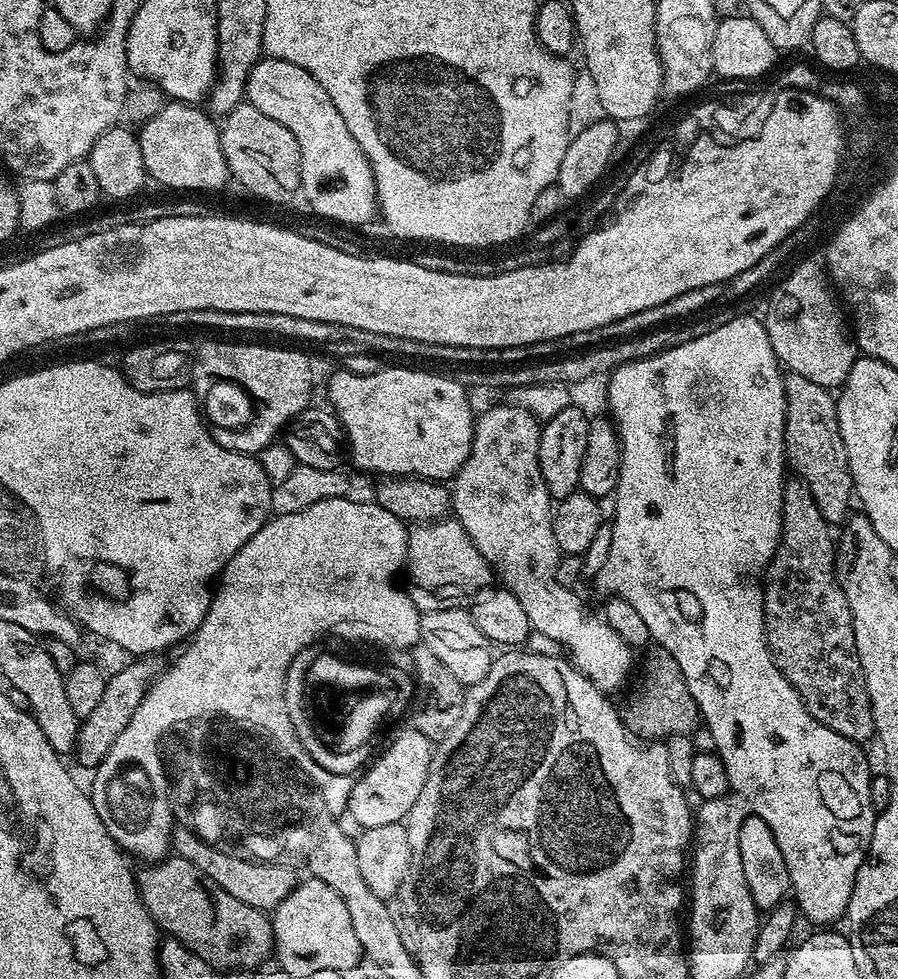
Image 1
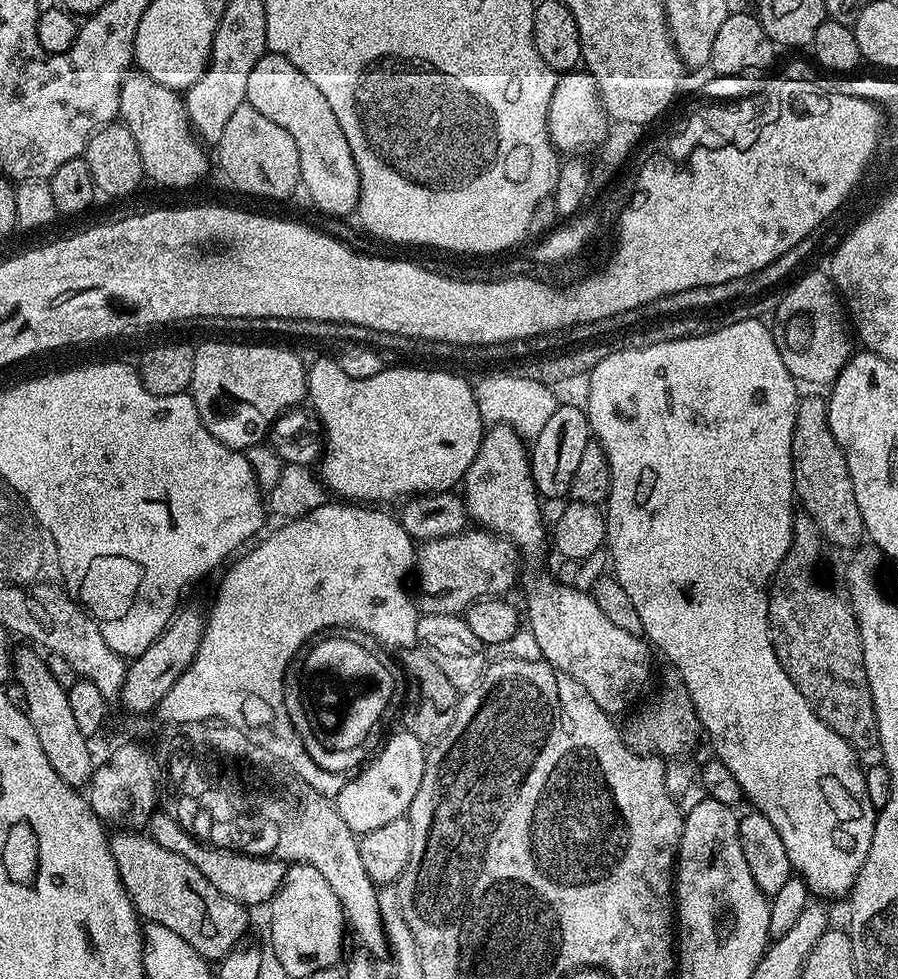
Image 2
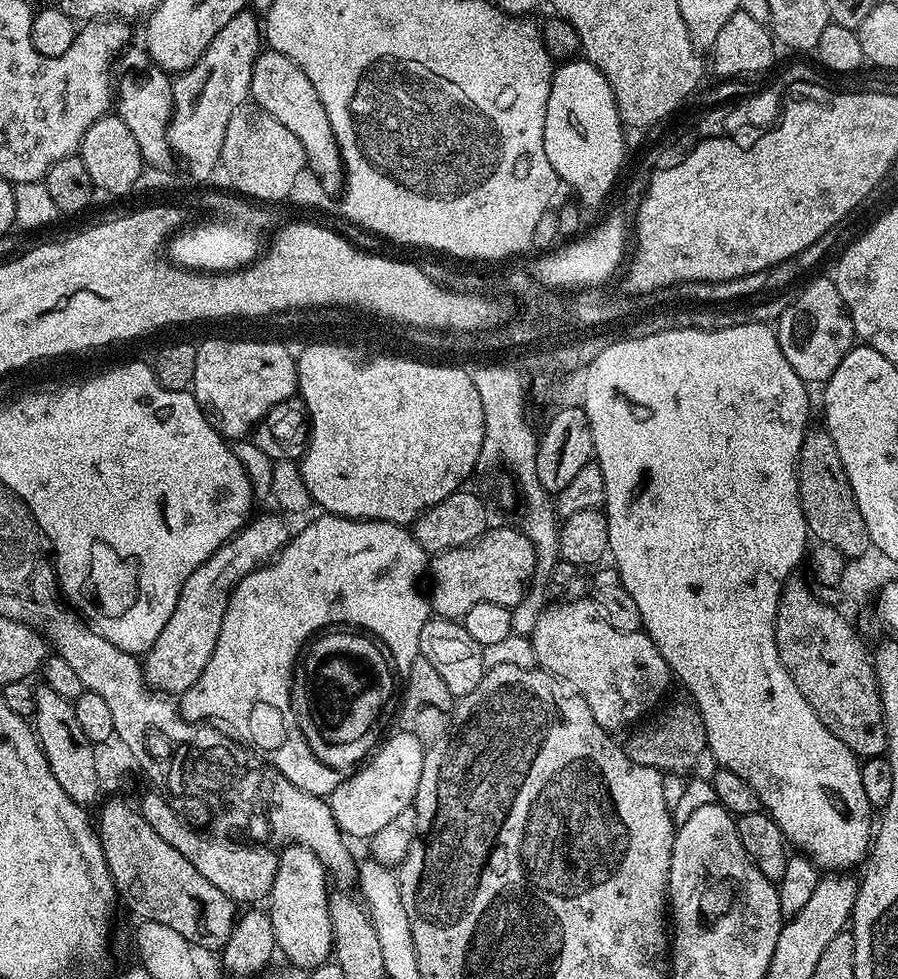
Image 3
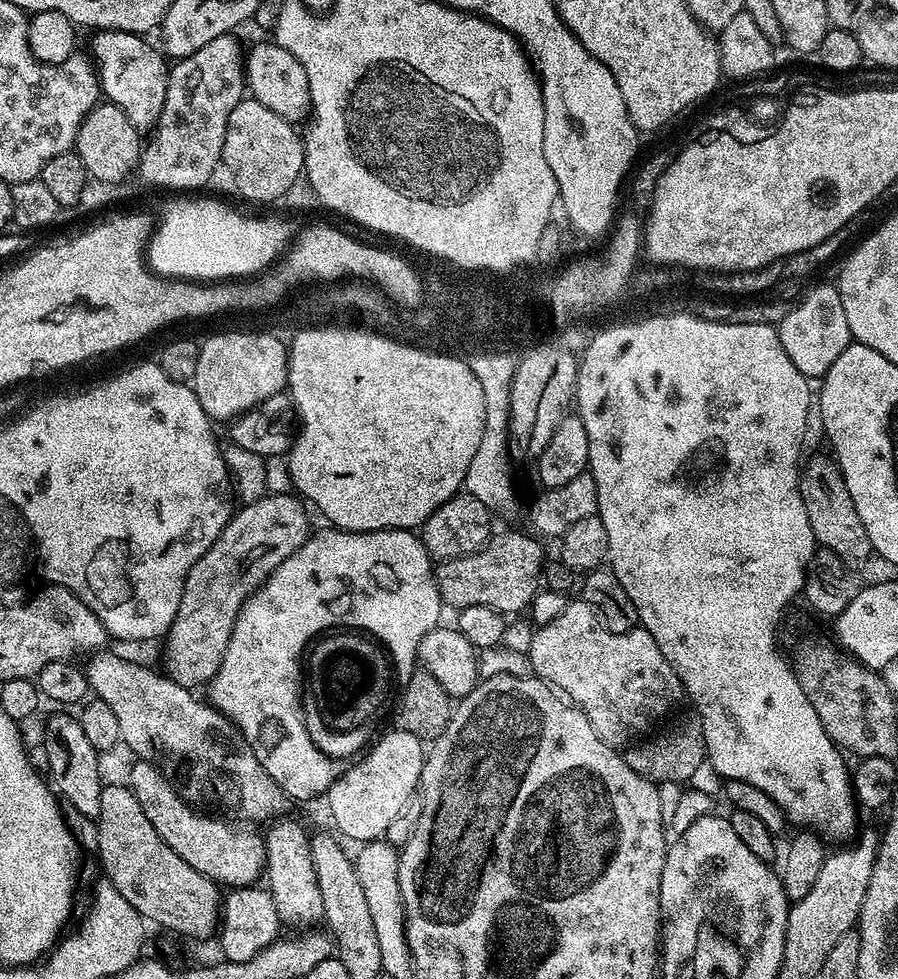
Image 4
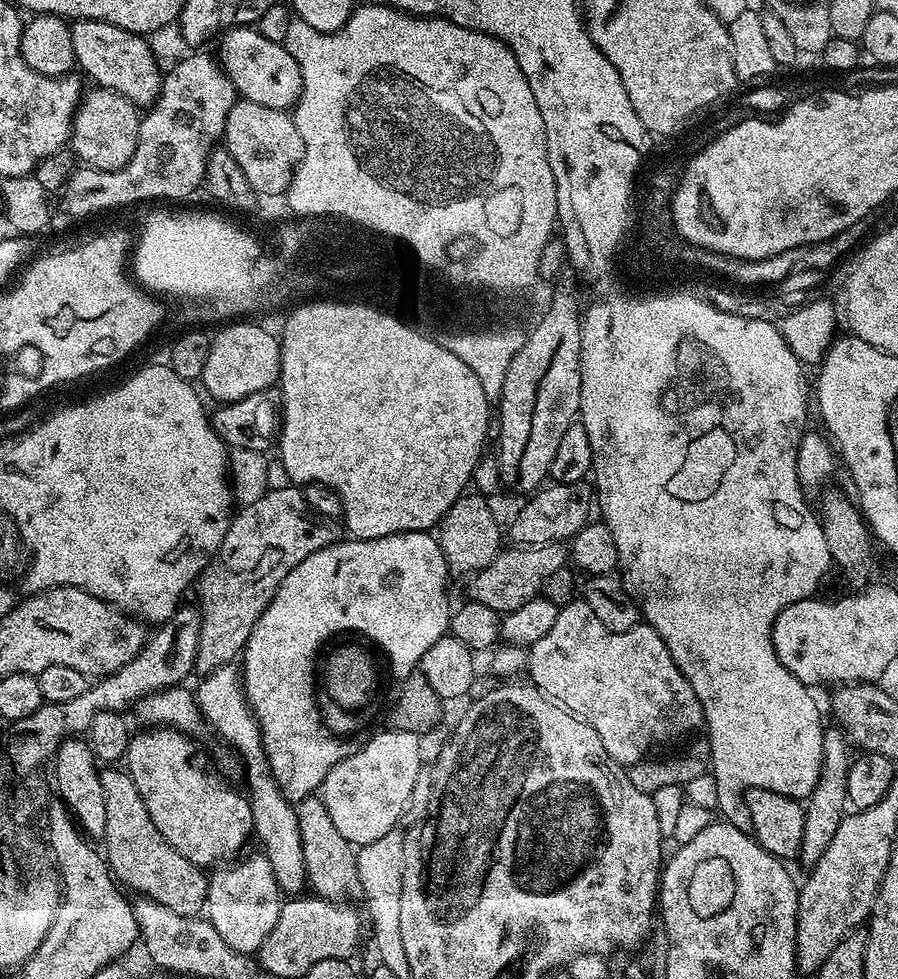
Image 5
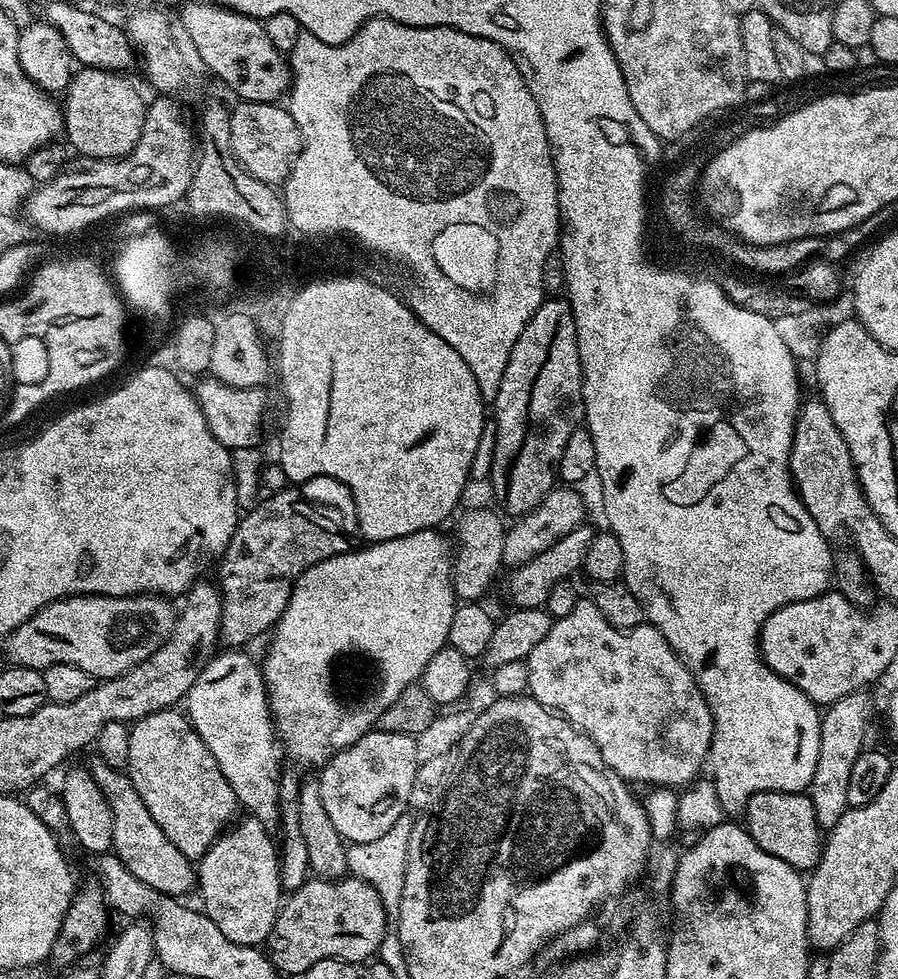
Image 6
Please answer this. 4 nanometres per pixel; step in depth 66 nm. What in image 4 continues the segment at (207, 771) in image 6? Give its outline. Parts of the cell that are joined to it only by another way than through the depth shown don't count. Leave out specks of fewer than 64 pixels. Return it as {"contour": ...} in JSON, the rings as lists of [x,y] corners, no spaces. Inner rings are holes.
{"contour":[[[138,760],[134,764],[128,778],[129,787],[151,826],[184,862],[224,888],[247,888],[255,885],[259,876],[261,879],[266,868],[265,842],[257,823],[226,821],[196,812],[151,761]]]}

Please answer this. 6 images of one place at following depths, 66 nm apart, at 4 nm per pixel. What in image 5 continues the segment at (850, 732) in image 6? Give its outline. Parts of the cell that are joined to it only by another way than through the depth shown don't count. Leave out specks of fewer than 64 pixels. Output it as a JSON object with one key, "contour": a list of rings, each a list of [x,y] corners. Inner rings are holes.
{"contour":[[[831,727],[824,728],[822,770],[814,790],[806,798],[802,846],[798,853],[798,861],[800,860],[804,870],[811,870],[818,862],[818,858],[822,858],[822,854],[826,854],[826,846],[830,846],[830,838],[834,838],[840,821],[849,807],[848,795],[846,794],[846,774],[850,770],[854,759],[854,748],[840,727]]]}

